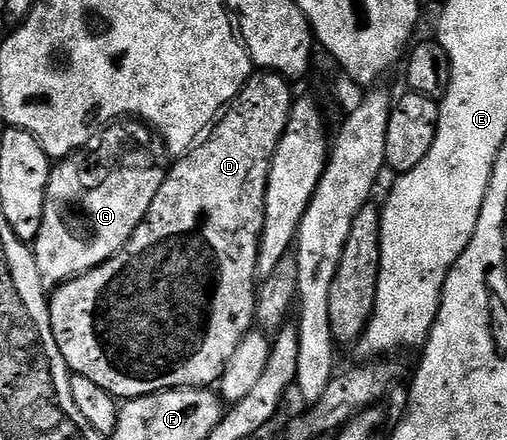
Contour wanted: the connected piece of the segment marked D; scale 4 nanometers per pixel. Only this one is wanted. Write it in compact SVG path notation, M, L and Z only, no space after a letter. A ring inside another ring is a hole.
M259 70L250 76L230 107L222 113L218 123L210 129L206 139L196 143L187 155L178 157L174 161L175 165L168 170L167 177L165 175L162 177L157 194L153 198L153 206L149 206L145 218L139 223L137 230L129 238L129 242L125 242L123 249L93 270L82 272L80 276L74 276L72 280L63 281L50 293L49 318L53 338L57 342L57 350L61 350L61 358L65 358L68 369L74 375L89 378L89 382L101 386L101 390L105 390L119 402L141 398L154 392L164 392L170 388L211 388L218 385L219 379L225 374L225 366L229 366L229 358L233 358L237 346L241 344L248 332L252 331L256 323L259 239L263 236L267 183L275 151L281 142L285 126L289 122L293 103L290 87L292 88L292 85L275 72Z

